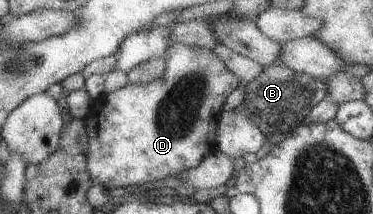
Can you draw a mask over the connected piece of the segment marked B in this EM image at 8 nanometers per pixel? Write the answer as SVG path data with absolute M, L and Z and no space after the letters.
M279 64L263 66L259 75L243 84L243 88L244 93L238 109L243 110L243 115L247 115L247 119L255 123L266 138L289 133L305 119L310 106L327 97L324 78L297 73Z

